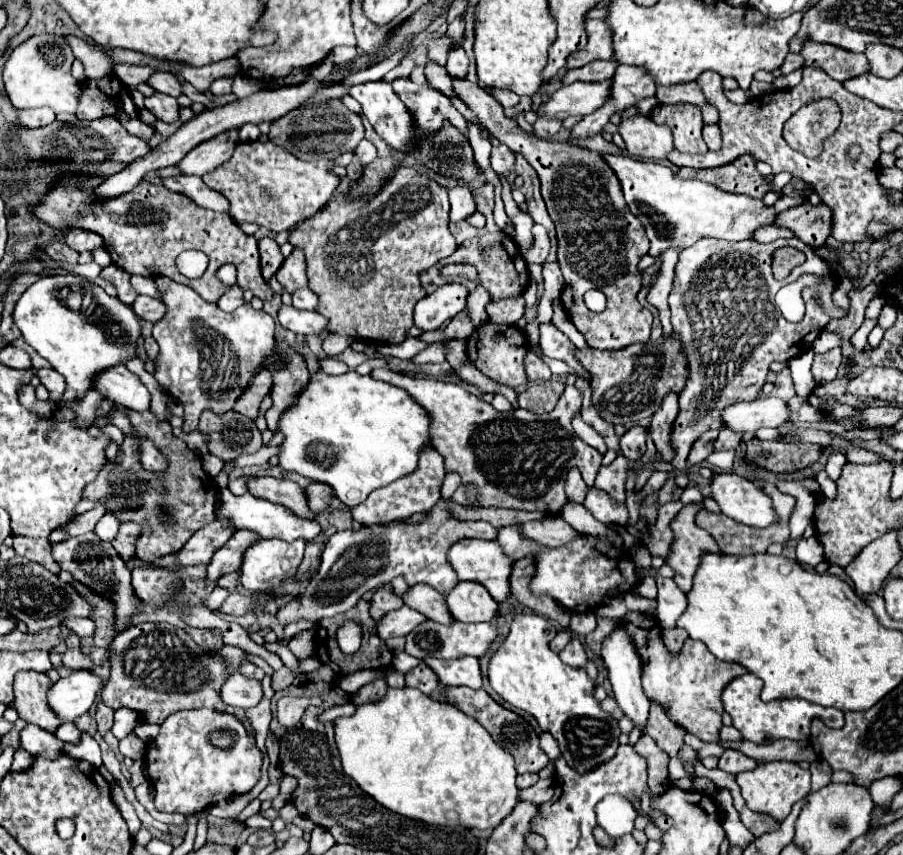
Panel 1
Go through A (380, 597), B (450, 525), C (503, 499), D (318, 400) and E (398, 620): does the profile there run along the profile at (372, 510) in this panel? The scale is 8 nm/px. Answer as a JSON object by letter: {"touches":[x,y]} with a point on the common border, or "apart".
{"A":"apart","B":{"touches":[381,522]},"C":{"touches":[443,458]},"D":{"touches":[395,480]},"E":"apart"}

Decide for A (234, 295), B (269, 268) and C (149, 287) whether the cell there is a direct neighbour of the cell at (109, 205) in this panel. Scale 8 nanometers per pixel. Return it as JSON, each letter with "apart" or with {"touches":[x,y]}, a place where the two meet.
{"A":{"touches":[223,294]},"B":{"touches":[259,263]},"C":{"touches":[143,276]}}

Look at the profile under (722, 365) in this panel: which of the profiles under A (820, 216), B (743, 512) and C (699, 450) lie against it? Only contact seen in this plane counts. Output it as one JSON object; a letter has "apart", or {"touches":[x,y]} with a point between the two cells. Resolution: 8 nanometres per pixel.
{"A":{"touches":[804,242]},"B":"apart","C":{"touches":[695,440]}}

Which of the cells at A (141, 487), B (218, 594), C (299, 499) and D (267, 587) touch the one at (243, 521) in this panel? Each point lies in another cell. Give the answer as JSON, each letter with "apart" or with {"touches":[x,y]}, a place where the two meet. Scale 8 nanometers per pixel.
{"A":{"touches":[215,504]},"B":"apart","C":{"touches":[281,504]},"D":{"touches":[283,540]}}

